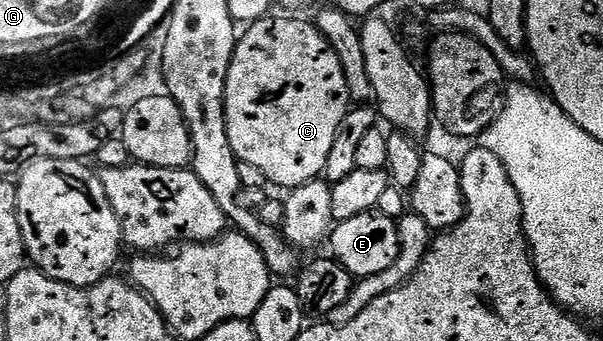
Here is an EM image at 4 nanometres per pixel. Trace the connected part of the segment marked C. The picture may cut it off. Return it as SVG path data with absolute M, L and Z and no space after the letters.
M267 18L256 20L253 24L241 33L240 39L234 46L234 57L228 70L226 79L226 121L228 122L228 142L232 142L232 150L237 154L239 160L256 166L264 174L264 178L278 188L293 190L307 184L312 180L317 180L323 175L325 163L328 162L328 153L332 149L332 142L336 139L336 132L343 122L346 113L352 108L352 101L348 94L348 82L344 82L344 70L340 66L340 58L336 58L336 50L324 38L324 34L313 23L302 18L290 18L294 20L274 20Z

